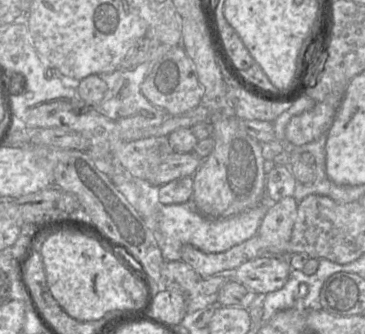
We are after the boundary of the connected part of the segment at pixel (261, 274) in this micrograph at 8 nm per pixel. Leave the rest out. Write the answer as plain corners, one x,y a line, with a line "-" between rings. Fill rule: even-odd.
263,255
241,264
232,273
227,273
258,295
265,295
281,289
288,280
291,266
288,256
285,255

